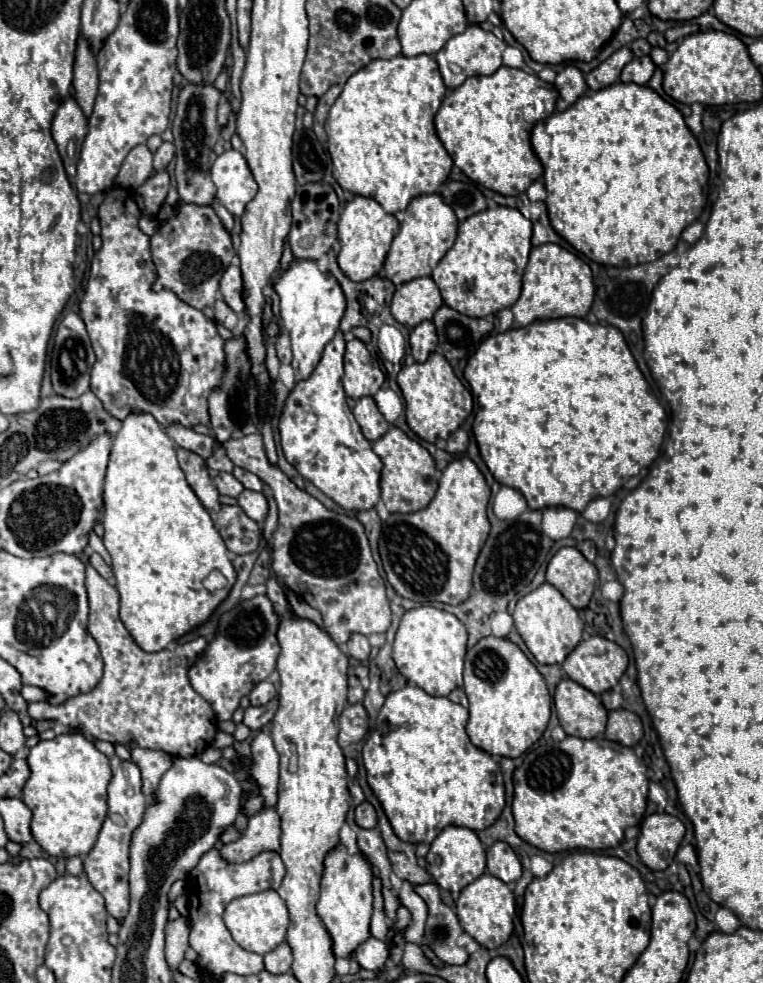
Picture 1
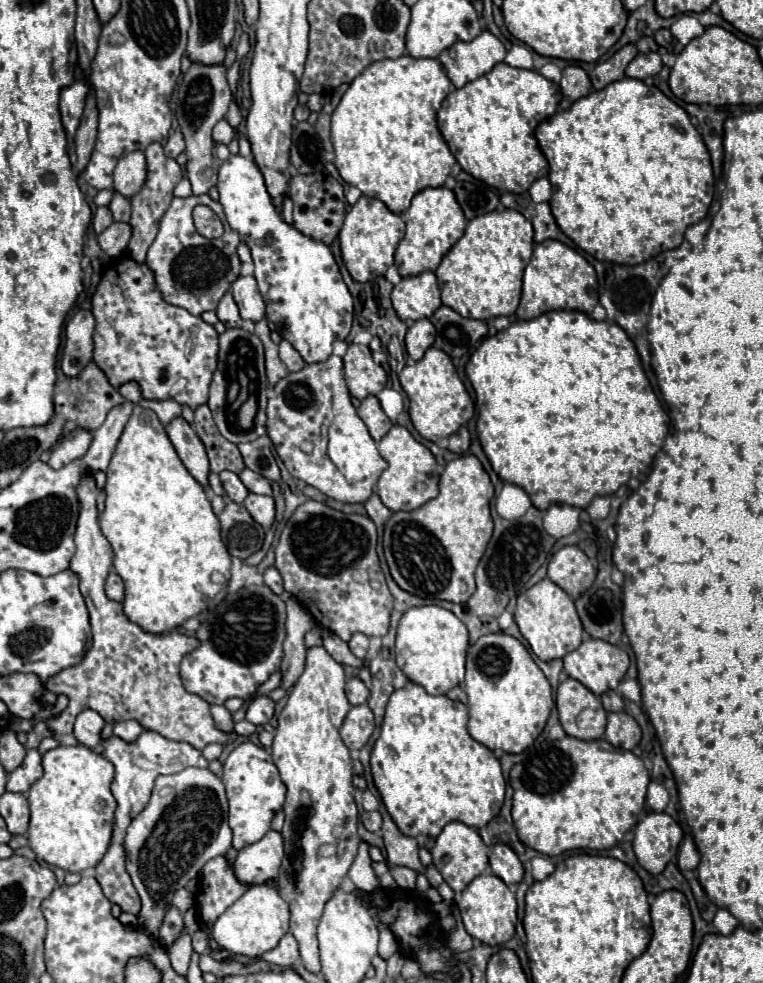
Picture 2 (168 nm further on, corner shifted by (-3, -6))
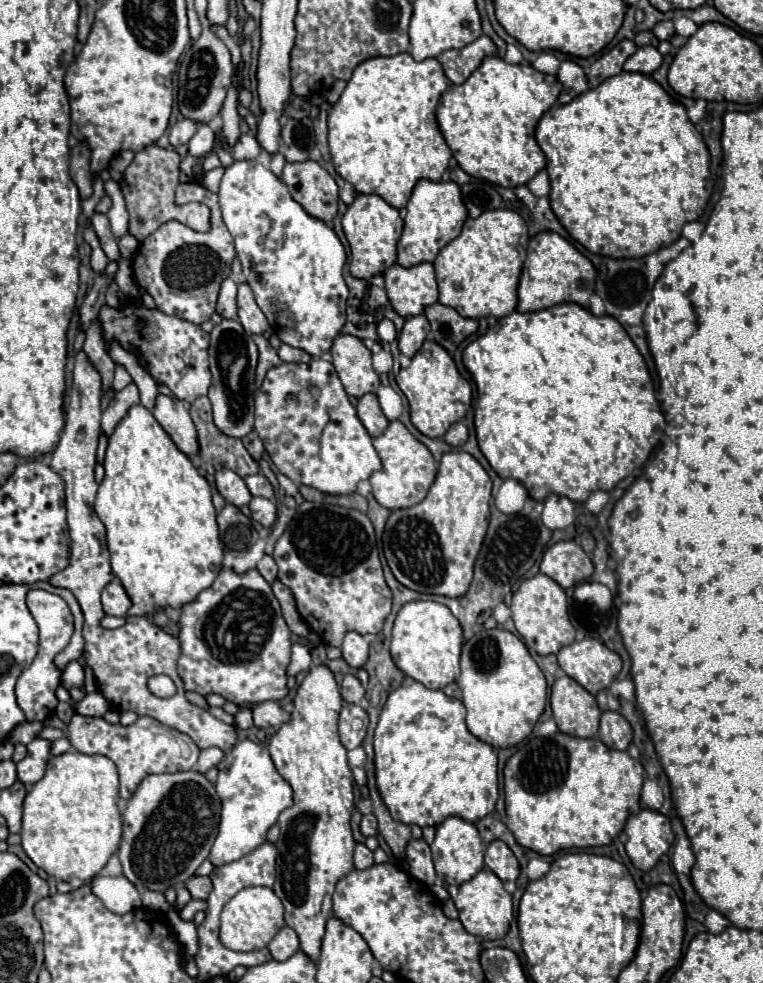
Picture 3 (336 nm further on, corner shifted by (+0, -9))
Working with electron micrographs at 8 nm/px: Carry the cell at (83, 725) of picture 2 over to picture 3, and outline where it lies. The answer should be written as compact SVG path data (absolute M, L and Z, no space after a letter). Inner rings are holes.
M87 692L83 700L75 700L71 702L75 712L81 712L81 716L103 716L109 710L107 700L101 696L101 692Z

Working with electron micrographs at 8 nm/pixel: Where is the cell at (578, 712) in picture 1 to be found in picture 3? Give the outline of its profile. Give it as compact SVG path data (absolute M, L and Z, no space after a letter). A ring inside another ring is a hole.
M569 676L555 680L551 688L553 718L561 732L577 738L593 738L599 730L601 710L581 684Z

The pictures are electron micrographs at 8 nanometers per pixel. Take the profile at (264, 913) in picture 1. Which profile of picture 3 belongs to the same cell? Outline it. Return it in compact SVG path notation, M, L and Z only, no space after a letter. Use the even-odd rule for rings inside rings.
M253 886L253 888L243 888L239 894L235 894L221 912L221 930L219 930L219 940L225 944L229 950L235 952L253 952L261 950L273 940L273 936L285 926L283 922L283 904L275 896L271 888L263 886Z

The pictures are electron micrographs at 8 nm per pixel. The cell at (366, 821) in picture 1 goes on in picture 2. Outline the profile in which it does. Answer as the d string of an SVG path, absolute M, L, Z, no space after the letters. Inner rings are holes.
M372 811L372 813L362 813L362 823L364 823L364 827L368 829L368 831L372 831L372 833L376 833L376 831L380 831L380 825L382 825L382 815L378 813L378 811Z

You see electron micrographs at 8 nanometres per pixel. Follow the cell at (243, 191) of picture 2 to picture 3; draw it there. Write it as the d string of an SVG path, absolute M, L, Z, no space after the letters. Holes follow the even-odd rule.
M257 160L233 162L225 168L219 186L219 206L223 212L223 222L229 228L237 256L243 264L243 276L255 292L259 308L265 312L269 326L281 338L281 342L309 352L313 358L329 352L335 336L341 334L347 314L347 286L343 280L345 250L335 230L327 224L311 218L289 194L287 186Z

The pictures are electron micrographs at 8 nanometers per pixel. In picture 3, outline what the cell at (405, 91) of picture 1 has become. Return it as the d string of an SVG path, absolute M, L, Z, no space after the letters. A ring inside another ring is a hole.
M403 52L397 56L377 56L361 62L347 82L341 98L329 112L329 150L335 172L343 180L351 182L359 194L377 194L393 208L405 208L419 180L427 178L439 182L449 166L451 150L435 120L437 102L447 88L449 80L435 58L415 62L411 54Z

